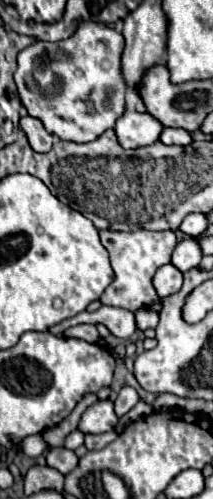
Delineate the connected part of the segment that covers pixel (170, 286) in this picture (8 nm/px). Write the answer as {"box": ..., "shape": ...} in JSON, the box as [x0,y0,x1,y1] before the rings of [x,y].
{"box":[153,264,183,300],"shape":[[[165,264],[157,270],[155,278],[153,278],[153,286],[155,286],[155,292],[159,296],[159,300],[175,294],[181,290],[181,284],[183,284],[183,274],[177,272],[177,268],[173,268],[173,264]]]}

